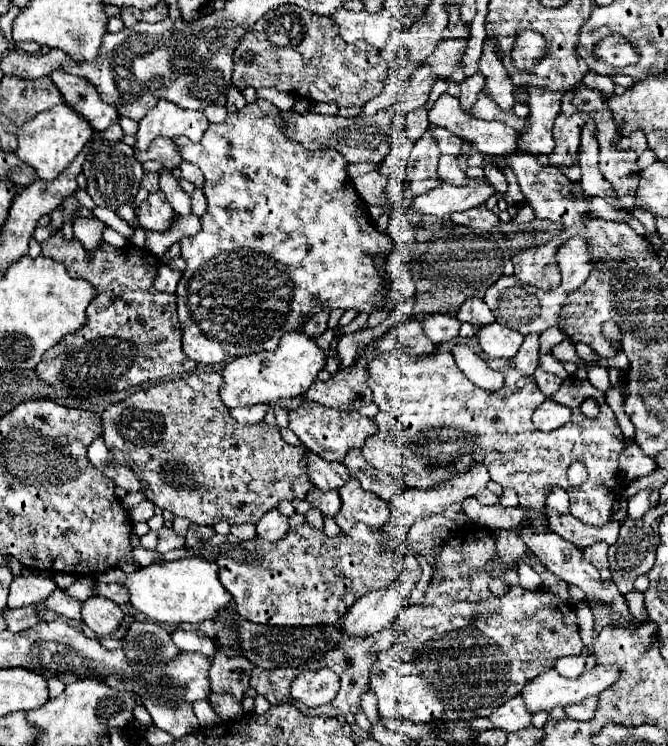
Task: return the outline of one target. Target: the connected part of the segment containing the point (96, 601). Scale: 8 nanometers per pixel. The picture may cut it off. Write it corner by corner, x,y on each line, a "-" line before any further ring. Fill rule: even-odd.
91,596
83,602
81,606
81,620
97,634
97,636
109,636
113,634
119,624
123,622
123,612
121,608
101,596

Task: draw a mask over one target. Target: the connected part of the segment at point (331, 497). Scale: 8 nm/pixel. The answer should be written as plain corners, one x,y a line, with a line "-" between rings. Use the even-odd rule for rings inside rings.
313,488
311,494
307,494
307,500
313,502
315,508
319,508
325,516
335,516
341,506
341,498
337,490
319,490

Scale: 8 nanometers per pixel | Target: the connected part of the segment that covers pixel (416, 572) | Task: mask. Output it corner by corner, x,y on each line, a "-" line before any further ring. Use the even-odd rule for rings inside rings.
409,552
403,558
403,572
397,574
397,578
387,588
373,590
369,594
365,594
363,598
359,598
359,602
355,602
355,606
351,606
351,610
347,612
347,616
341,620
341,626
345,628
345,634
349,634
349,636
371,636
371,634
379,632
383,626
387,626
407,606
409,594
415,588
415,584
417,584
419,578
421,578
419,554
417,552

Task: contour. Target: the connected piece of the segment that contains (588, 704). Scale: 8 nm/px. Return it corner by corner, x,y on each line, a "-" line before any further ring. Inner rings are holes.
591,696
591,698
585,698
581,704
575,704
575,706
567,706
565,712
569,718
573,720
581,720
581,722
587,722
595,716
597,712
597,706
599,706
599,700
597,696

